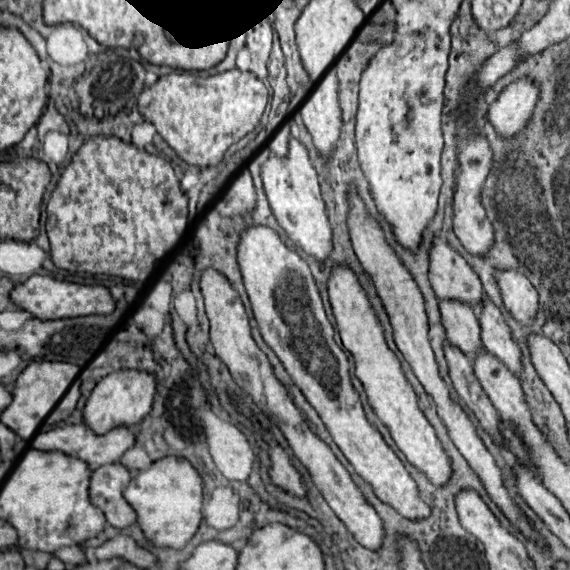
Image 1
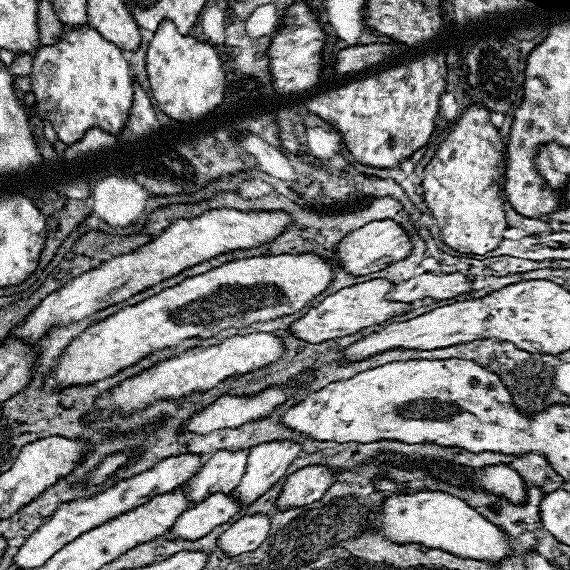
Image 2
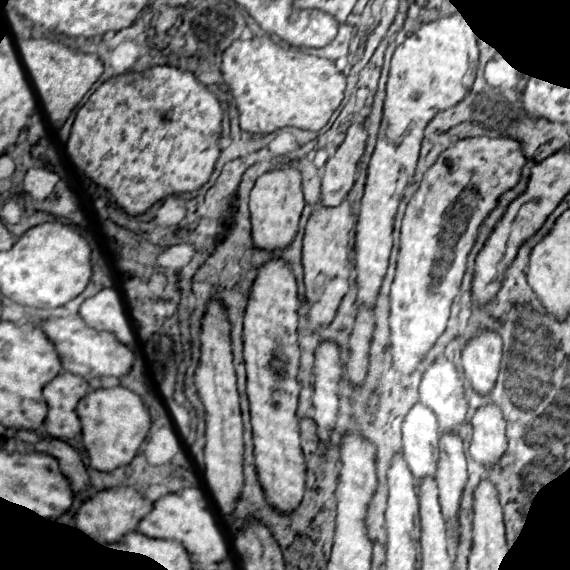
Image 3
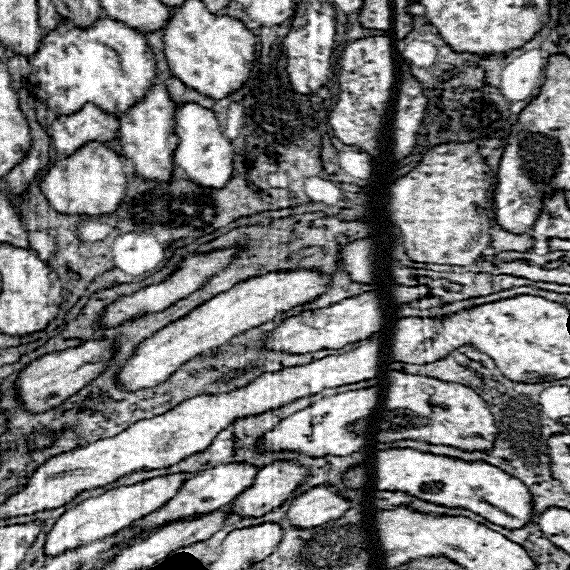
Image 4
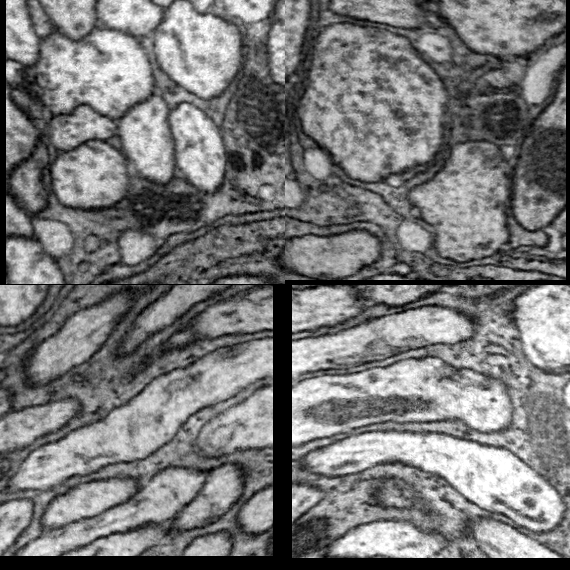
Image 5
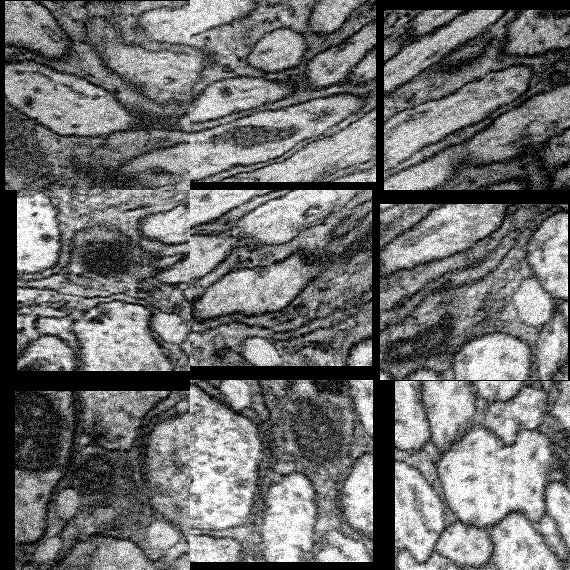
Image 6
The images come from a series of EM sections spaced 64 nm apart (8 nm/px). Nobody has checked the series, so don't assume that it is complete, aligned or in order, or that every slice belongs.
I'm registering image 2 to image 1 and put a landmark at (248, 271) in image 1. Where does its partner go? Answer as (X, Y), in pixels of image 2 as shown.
(300, 257)

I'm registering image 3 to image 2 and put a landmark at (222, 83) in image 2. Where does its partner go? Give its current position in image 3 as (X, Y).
(68, 235)

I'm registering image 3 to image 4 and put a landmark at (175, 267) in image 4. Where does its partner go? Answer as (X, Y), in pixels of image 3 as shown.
(207, 398)

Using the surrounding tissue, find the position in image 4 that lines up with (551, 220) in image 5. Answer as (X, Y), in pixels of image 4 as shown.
(536, 225)

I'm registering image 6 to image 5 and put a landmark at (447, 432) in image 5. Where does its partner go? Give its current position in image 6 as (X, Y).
(127, 140)

